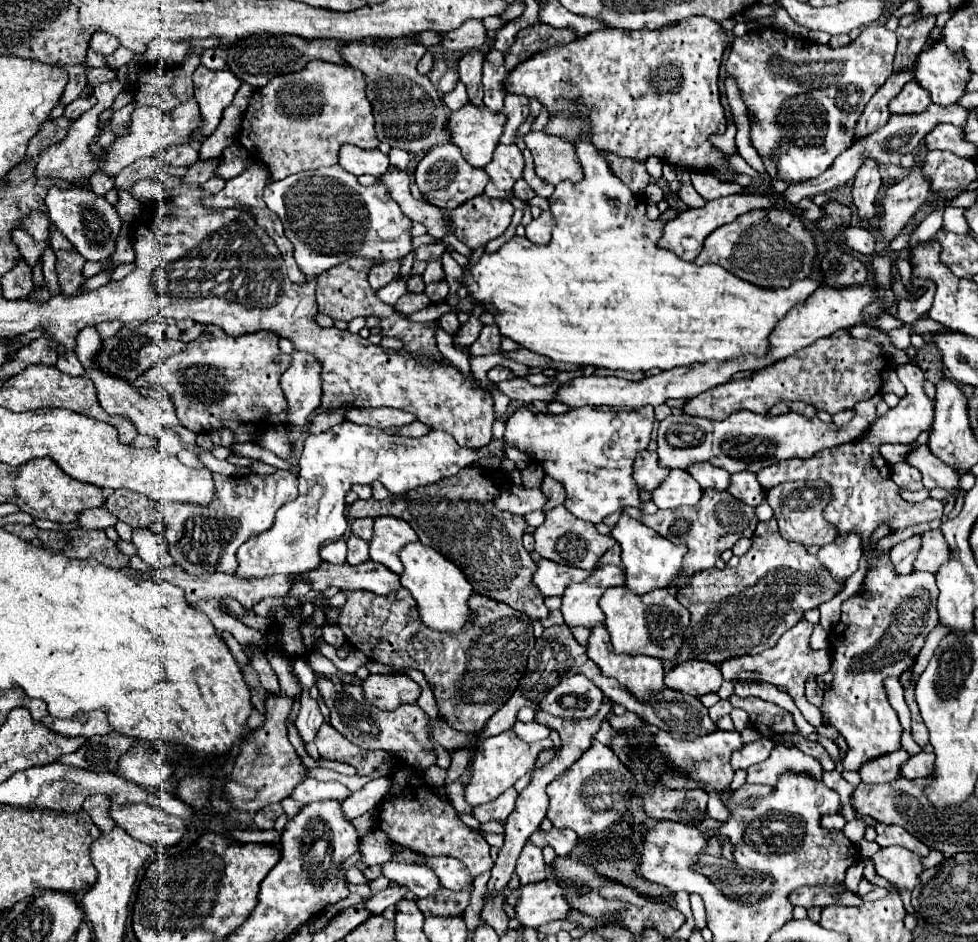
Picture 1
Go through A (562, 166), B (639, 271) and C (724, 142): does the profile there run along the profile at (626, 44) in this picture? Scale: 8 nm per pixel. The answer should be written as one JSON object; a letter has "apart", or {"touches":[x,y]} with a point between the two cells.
{"A":{"touches":[558,136]},"B":{"touches":[591,135]},"C":{"touches":[713,144]}}

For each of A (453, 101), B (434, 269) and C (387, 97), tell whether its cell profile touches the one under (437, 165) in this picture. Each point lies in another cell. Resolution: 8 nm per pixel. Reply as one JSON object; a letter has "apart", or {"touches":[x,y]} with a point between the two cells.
{"A":"apart","B":"apart","C":{"touches":[434,146]}}

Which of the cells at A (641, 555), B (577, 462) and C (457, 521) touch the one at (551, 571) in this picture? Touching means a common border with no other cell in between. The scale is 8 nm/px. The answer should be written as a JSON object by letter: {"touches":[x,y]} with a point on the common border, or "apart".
{"A":"apart","B":"apart","C":{"touches":[534,583]}}

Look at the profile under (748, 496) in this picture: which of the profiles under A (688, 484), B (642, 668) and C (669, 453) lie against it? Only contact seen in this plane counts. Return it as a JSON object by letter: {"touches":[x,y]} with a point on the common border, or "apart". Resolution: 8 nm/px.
{"A":"apart","B":"apart","C":{"touches":[743,471]}}

